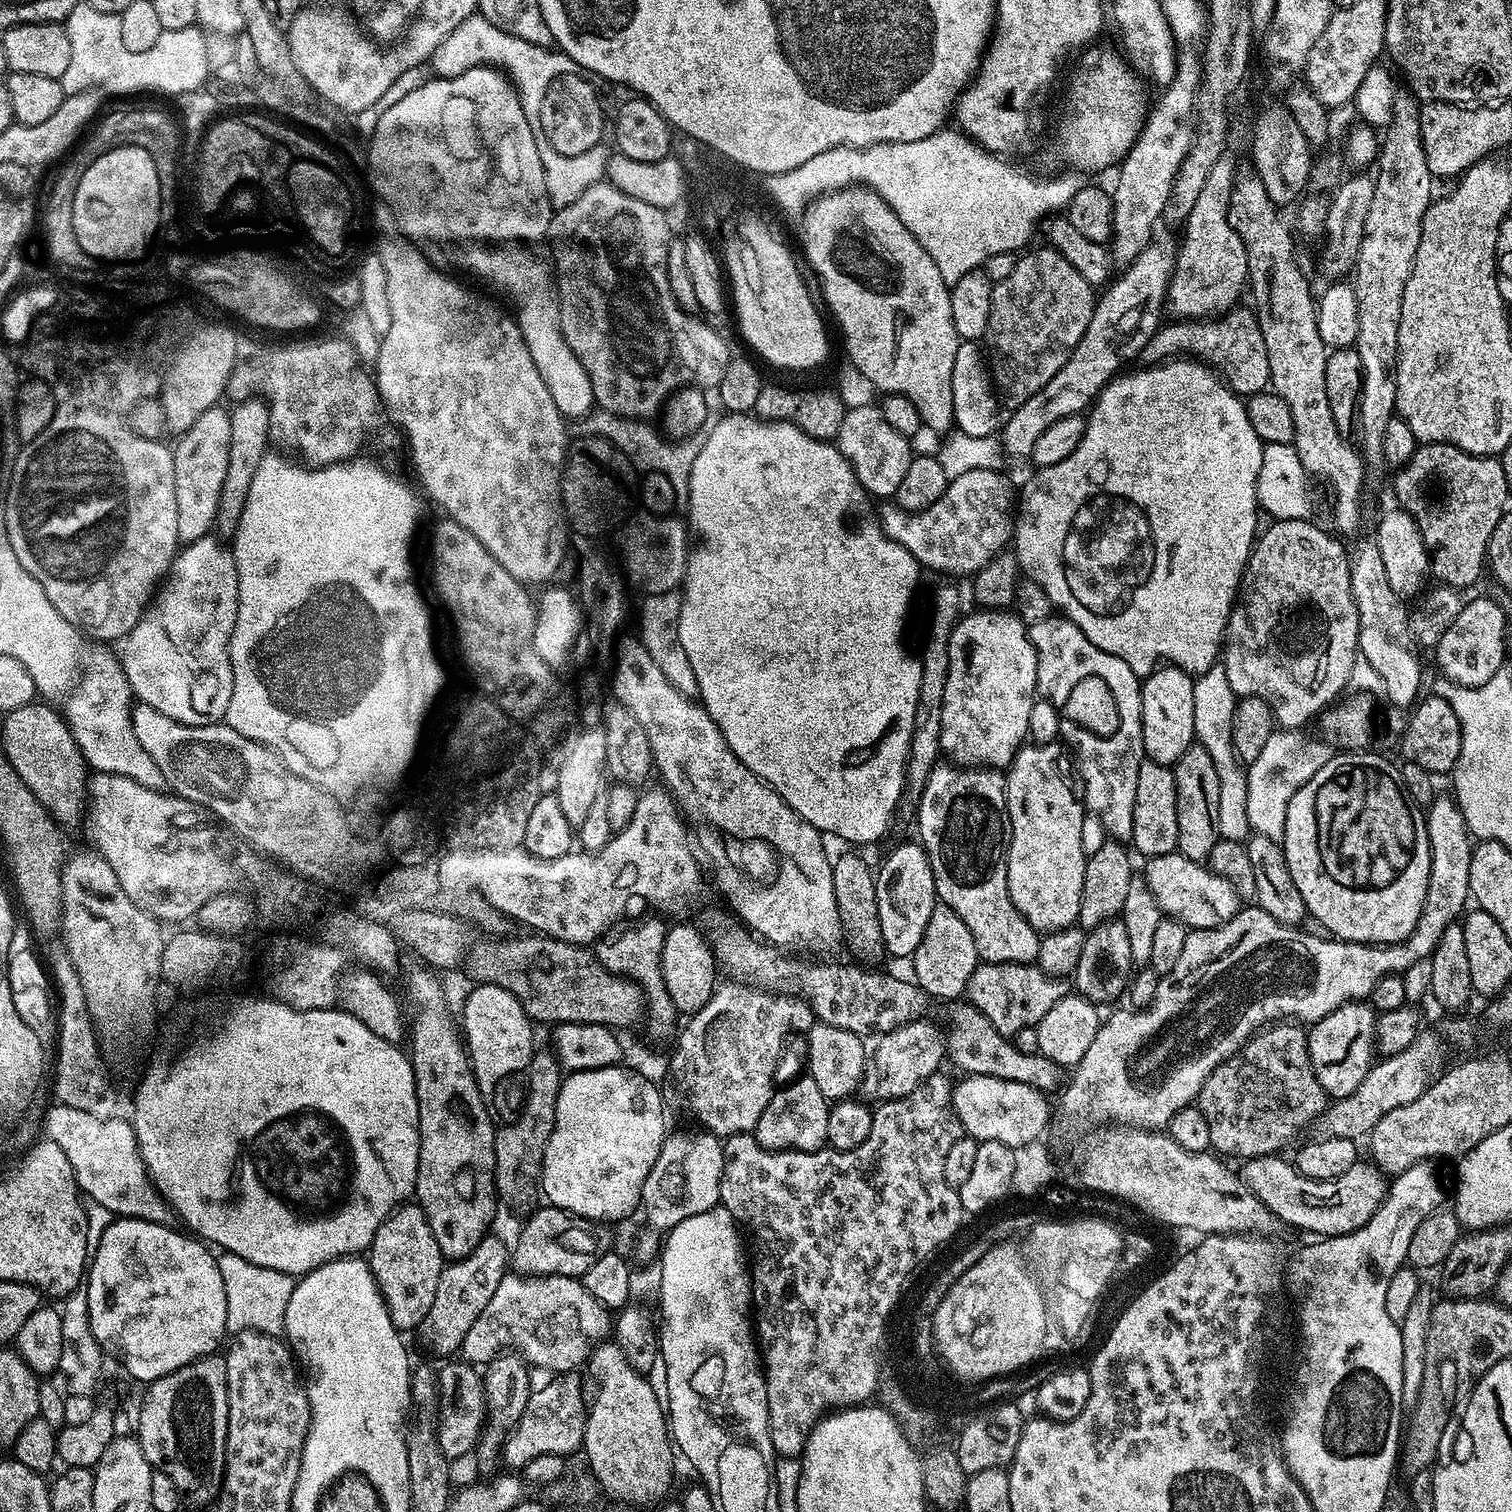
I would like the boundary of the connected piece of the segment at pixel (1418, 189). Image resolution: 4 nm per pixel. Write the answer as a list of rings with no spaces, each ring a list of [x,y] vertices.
[[[1397,91],[1392,120],[1386,126],[1385,132],[1388,133],[1382,136],[1378,148],[1380,169],[1374,172],[1374,198],[1370,202],[1370,211],[1366,213],[1366,230],[1354,269],[1358,310],[1358,332],[1354,347],[1358,358],[1362,358],[1364,371],[1358,444],[1369,465],[1381,463],[1386,422],[1397,415],[1396,355],[1398,322],[1402,318],[1402,294],[1414,266],[1414,254],[1418,254],[1422,218],[1434,199],[1434,177],[1426,166],[1426,154],[1422,146],[1420,109],[1421,105],[1411,91]]]

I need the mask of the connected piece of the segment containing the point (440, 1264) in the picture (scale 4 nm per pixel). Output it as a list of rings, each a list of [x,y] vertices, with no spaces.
[[[418,1204],[410,1205],[401,1205],[384,1221],[374,1234],[370,1249],[372,1273],[384,1296],[392,1325],[404,1334],[411,1328],[412,1331],[419,1329],[426,1314],[430,1314],[434,1294],[438,1291],[438,1278],[442,1278],[446,1263],[426,1214]]]

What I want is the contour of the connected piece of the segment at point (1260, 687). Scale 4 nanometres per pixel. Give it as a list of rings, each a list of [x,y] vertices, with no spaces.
[[[1273,519],[1271,523],[1259,533],[1248,558],[1246,575],[1240,579],[1240,591],[1224,631],[1222,670],[1237,698],[1262,698],[1281,729],[1296,730],[1292,728],[1302,727],[1328,703],[1331,705],[1345,691],[1344,687],[1349,687],[1358,663],[1360,615],[1350,586],[1349,549],[1344,549],[1331,531],[1323,532],[1312,524],[1311,519]]]

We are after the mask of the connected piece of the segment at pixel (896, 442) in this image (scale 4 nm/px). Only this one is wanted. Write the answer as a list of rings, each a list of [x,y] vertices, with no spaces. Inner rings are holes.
[[[875,403],[849,407],[842,418],[842,426],[834,443],[852,463],[852,469],[869,497],[895,497],[898,486],[902,486],[902,478],[906,478],[906,470],[910,470],[914,455],[913,441],[898,434],[898,430],[894,430],[894,426],[890,426],[890,422],[882,418],[882,410]]]

